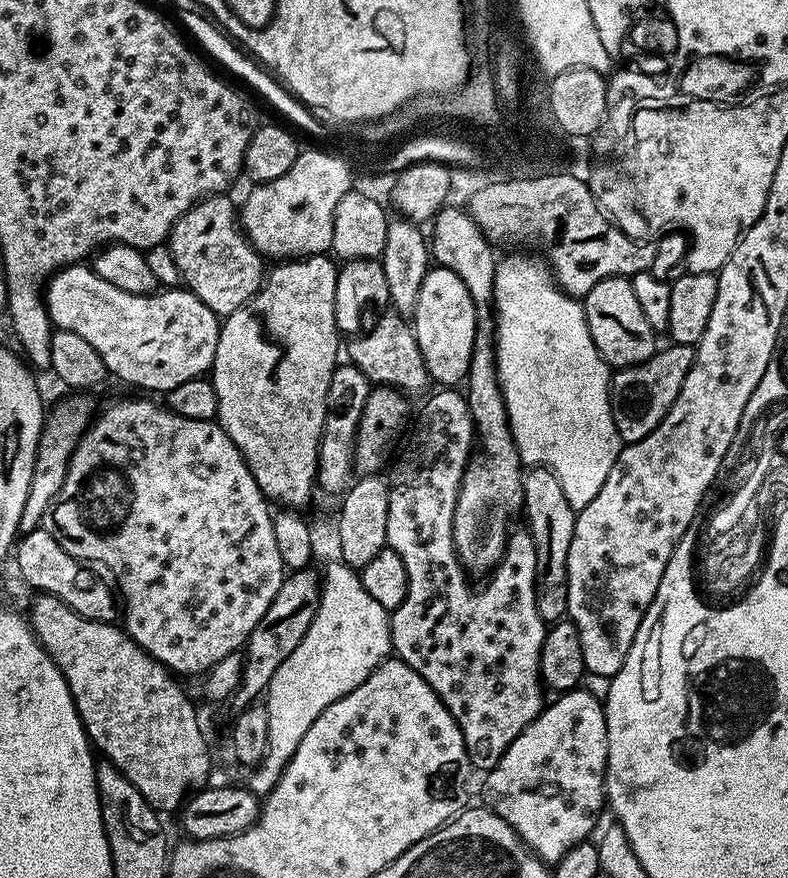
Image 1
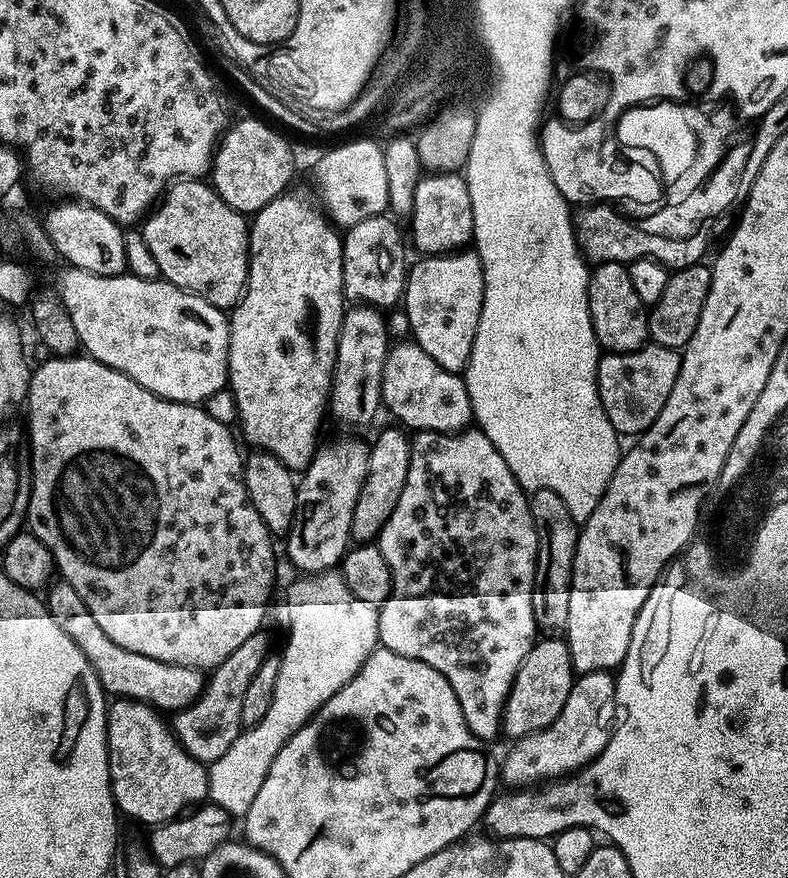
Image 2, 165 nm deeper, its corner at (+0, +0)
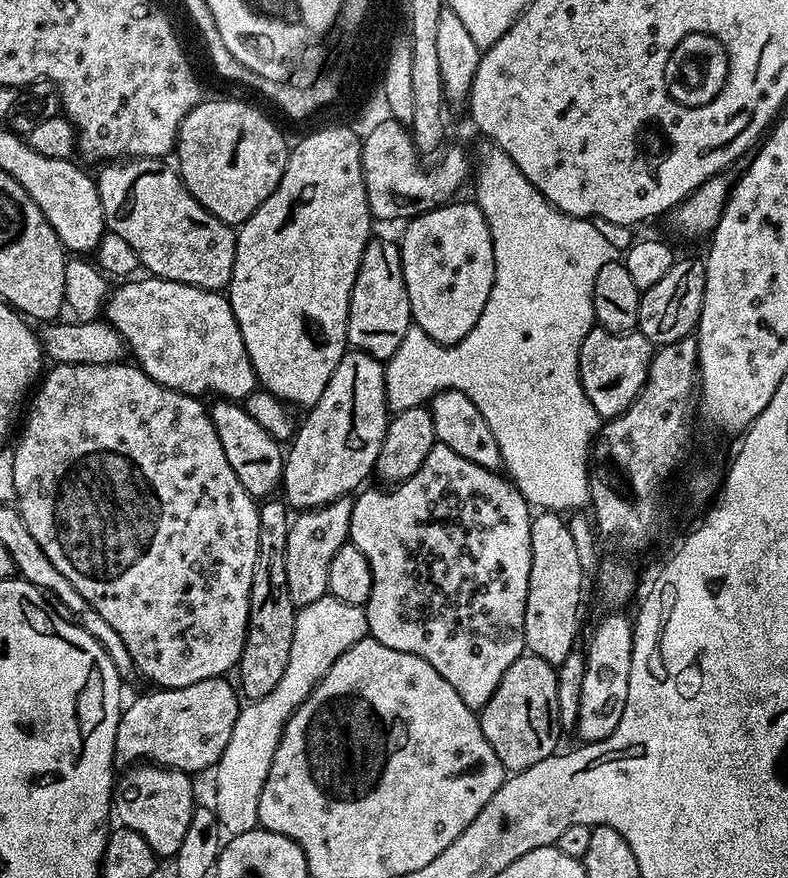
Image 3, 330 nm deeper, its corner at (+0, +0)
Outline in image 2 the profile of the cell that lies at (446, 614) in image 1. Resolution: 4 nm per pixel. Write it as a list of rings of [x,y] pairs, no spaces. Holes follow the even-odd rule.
[[[472,426],[459,432],[417,431],[411,437],[411,442],[408,451],[406,486],[402,486],[398,506],[394,506],[394,514],[390,514],[386,526],[378,537],[382,558],[386,558],[386,566],[390,566],[392,575],[390,594],[386,602],[378,608],[378,630],[380,631],[378,640],[383,647],[389,648],[394,654],[402,654],[402,658],[414,658],[418,662],[426,662],[426,666],[434,666],[434,670],[438,670],[438,674],[442,674],[446,682],[450,682],[450,690],[454,690],[458,698],[458,706],[462,706],[462,714],[470,731],[478,739],[492,742],[496,735],[498,737],[501,735],[504,700],[508,697],[508,691],[512,689],[518,666],[538,639],[532,605],[538,534],[530,514],[529,497],[514,478],[510,466],[506,466],[502,454],[498,454],[494,442],[490,442],[490,438],[486,438],[486,434],[480,431],[479,427]]]

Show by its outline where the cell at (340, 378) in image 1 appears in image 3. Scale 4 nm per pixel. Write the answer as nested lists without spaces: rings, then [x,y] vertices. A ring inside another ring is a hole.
[[[351,495],[338,498],[322,508],[309,508],[301,511],[300,516],[291,521],[286,538],[286,587],[290,590],[290,598],[297,609],[304,608],[310,602],[318,602],[328,595],[328,579],[330,578],[330,561],[334,554],[349,543],[350,514],[352,513]]]

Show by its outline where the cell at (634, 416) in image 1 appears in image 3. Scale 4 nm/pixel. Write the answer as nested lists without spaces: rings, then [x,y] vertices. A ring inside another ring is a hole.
[[[593,326],[580,347],[580,381],[590,406],[598,410],[601,418],[621,416],[638,398],[650,370],[654,345],[639,330],[631,332],[608,332]]]

